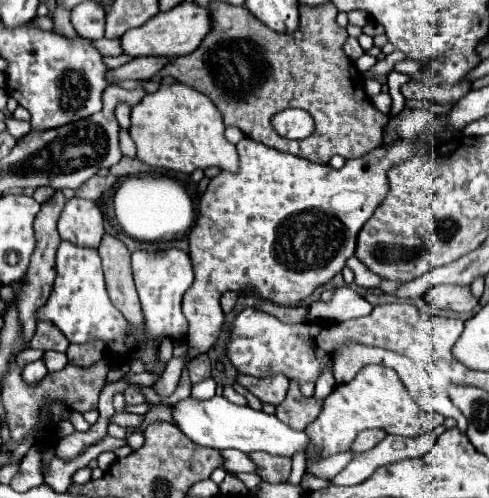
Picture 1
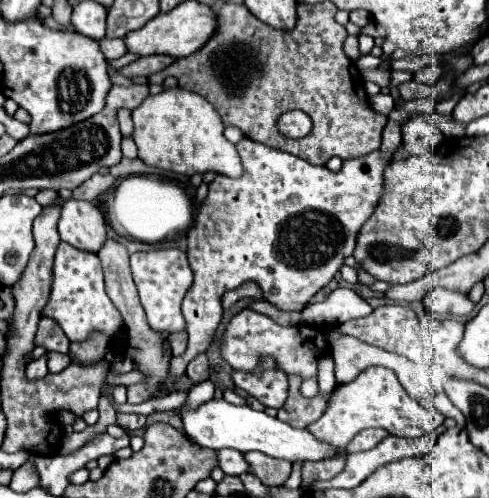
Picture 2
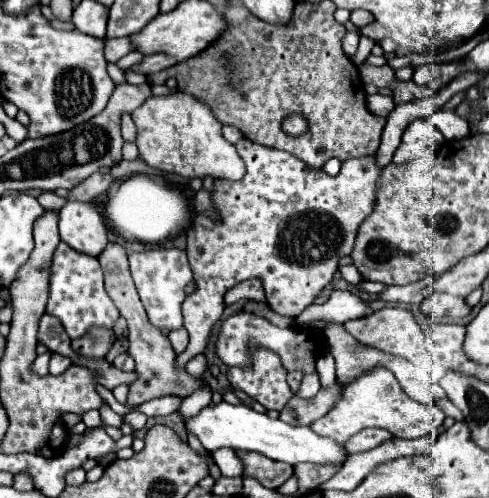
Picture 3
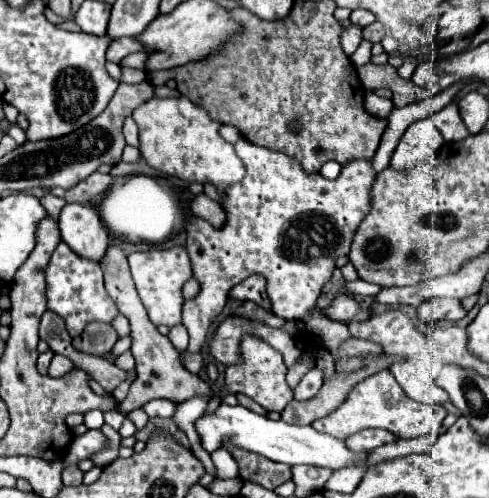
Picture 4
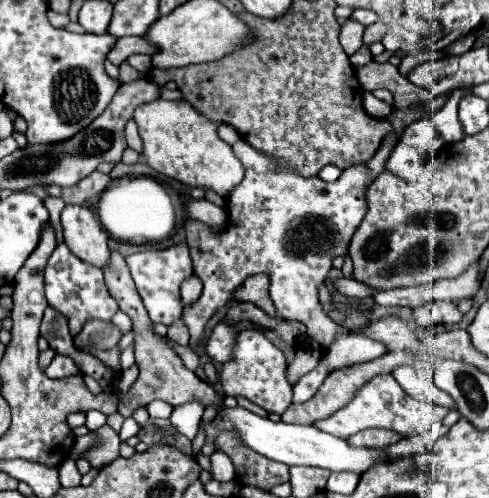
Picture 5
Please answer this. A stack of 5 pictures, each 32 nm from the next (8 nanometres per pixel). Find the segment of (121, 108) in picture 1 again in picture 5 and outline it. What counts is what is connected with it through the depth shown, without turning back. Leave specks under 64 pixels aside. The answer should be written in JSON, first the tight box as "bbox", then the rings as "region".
{"bbox":[124,120,142,152],"region":[[[128,120],[124,132],[126,132],[126,142],[128,142],[128,146],[134,148],[136,152],[142,152],[142,140],[140,140],[140,136],[138,136],[138,128],[136,128],[136,122],[134,122],[134,120]]]}

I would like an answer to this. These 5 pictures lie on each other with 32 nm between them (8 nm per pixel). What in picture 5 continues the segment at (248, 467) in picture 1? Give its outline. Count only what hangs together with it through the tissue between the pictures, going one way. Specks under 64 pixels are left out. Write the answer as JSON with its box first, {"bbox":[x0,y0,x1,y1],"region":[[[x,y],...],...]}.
{"bbox":[210,452,236,482],"region":[[[214,452],[210,456],[212,460],[212,478],[214,480],[220,480],[220,482],[228,482],[228,480],[234,480],[236,476],[236,468],[234,468],[234,462],[226,456],[226,452]]]}

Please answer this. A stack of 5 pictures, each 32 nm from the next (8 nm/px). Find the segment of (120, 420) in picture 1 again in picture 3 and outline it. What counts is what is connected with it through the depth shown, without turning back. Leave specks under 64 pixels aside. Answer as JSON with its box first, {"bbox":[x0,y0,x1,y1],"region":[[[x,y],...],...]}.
{"bbox":[123,412,148,430],"region":[[[130,412],[123,416],[123,422],[132,426],[134,430],[140,430],[145,427],[148,417],[141,412]]]}

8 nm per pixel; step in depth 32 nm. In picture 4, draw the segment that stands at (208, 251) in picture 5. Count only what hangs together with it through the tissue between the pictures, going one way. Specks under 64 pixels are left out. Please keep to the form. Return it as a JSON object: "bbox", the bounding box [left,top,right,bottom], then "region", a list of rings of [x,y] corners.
{"bbox":[180,138,376,362],"region":[[[240,138],[236,144],[236,154],[246,166],[246,176],[226,186],[218,192],[220,196],[220,208],[226,214],[226,222],[222,226],[212,226],[208,220],[192,216],[188,218],[186,232],[188,232],[188,256],[192,262],[194,278],[200,284],[200,292],[186,300],[182,306],[182,324],[186,326],[190,334],[190,344],[184,354],[180,354],[180,360],[184,362],[188,354],[196,354],[206,344],[206,336],[210,330],[210,324],[220,316],[222,308],[226,306],[226,296],[232,286],[240,284],[244,278],[250,278],[252,274],[266,278],[266,292],[272,302],[274,314],[286,318],[286,320],[298,320],[306,318],[308,334],[316,338],[326,350],[332,354],[340,352],[340,346],[352,338],[346,324],[332,322],[324,316],[310,316],[310,310],[316,306],[316,298],[320,296],[324,284],[332,278],[332,272],[336,270],[336,258],[348,256],[354,234],[360,226],[360,222],[370,212],[370,196],[372,196],[372,184],[376,180],[376,170],[372,166],[372,160],[350,160],[344,164],[338,178],[328,180],[320,172],[306,172],[298,160],[284,152],[272,152],[268,148],[256,146],[244,138]]]}

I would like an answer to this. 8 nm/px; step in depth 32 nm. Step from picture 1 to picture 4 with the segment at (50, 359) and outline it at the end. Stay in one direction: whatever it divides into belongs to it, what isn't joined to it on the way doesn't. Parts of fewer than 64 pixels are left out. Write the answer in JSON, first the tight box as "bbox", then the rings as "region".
{"bbox":[48,354,74,376],"region":[[[54,354],[52,362],[50,362],[50,368],[48,368],[48,374],[50,374],[50,376],[64,376],[64,374],[70,372],[72,368],[74,368],[74,364],[72,364],[66,356]]]}

